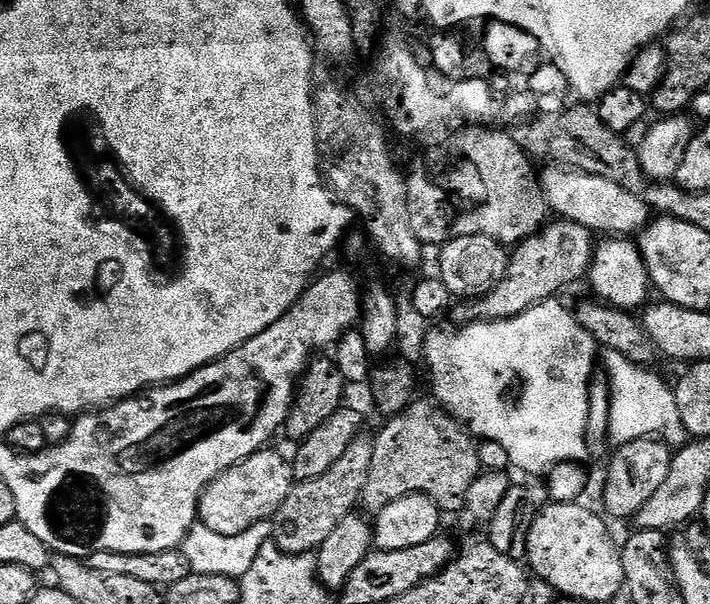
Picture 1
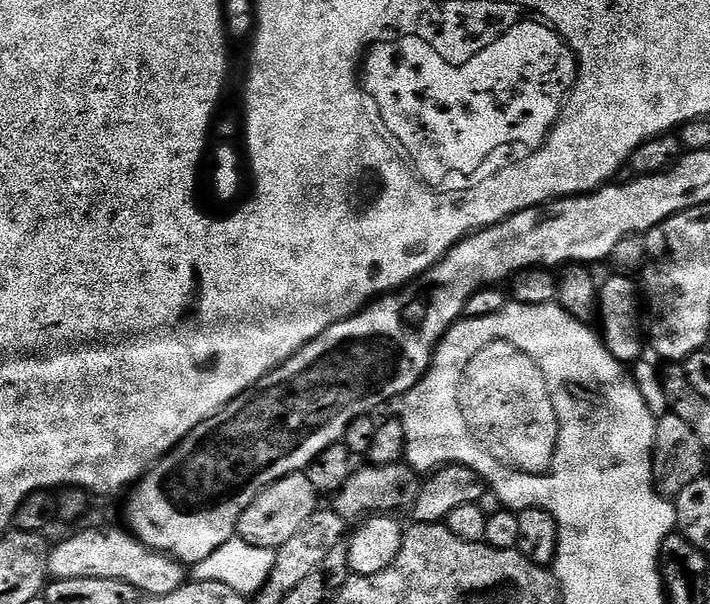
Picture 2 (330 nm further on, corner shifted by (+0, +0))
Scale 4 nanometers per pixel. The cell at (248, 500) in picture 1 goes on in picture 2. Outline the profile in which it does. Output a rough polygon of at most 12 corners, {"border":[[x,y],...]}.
{"border":[[304,472],[266,486],[236,536],[280,548],[318,510]]}

